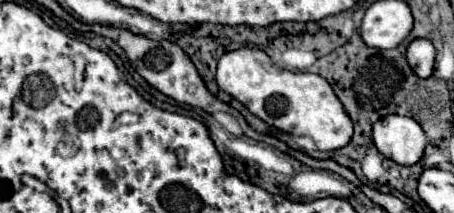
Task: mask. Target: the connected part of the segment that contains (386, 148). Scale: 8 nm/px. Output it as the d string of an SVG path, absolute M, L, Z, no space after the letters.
M387 115L373 125L373 143L381 155L399 165L415 165L427 147L421 125L403 115Z

